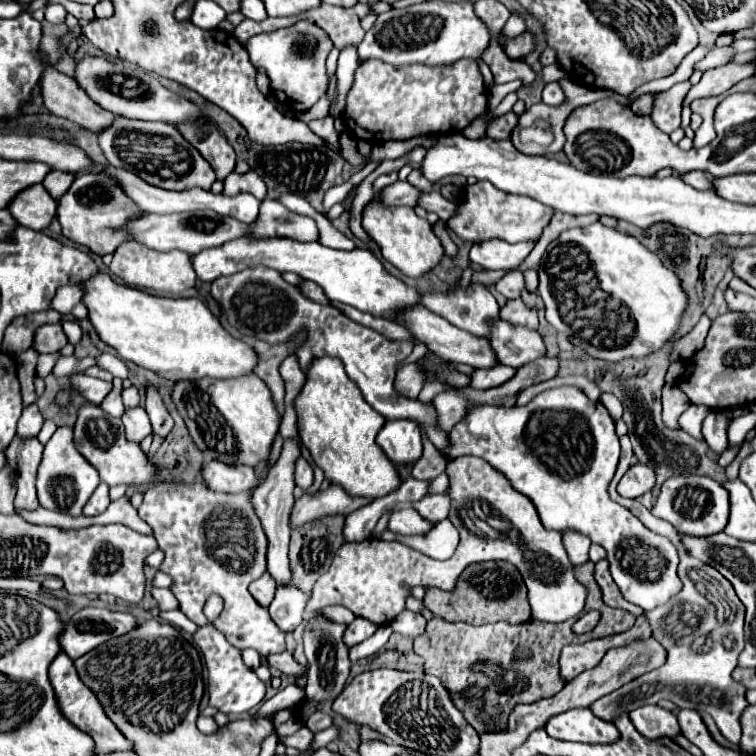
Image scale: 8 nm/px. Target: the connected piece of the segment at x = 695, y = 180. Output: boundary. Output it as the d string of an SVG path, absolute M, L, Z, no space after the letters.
M687 172L681 178L697 190L713 190L713 176L705 174L705 172Z

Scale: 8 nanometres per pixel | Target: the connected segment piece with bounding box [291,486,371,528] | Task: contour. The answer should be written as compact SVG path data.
M329 486L327 490L315 494L303 494L299 500L295 500L291 514L291 528L297 528L305 522L317 520L327 514L349 514L367 502L371 500L351 498L349 494L345 494L341 486Z

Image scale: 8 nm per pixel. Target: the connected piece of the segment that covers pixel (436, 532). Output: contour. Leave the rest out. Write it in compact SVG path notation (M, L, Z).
M448 518L438 523L433 529L423 536L411 536L411 538L395 538L389 530L383 532L385 540L397 540L403 542L431 558L437 560L447 560L451 558L451 554L455 554L457 550L457 542L459 542L459 534L457 529Z

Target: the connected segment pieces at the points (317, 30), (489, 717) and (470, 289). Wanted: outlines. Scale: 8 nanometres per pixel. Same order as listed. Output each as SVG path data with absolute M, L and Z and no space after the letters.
M297 22L287 26L285 30L263 32L247 40L245 44L251 64L257 68L265 68L271 80L271 90L277 102L283 106L285 112L301 114L309 110L327 90L327 74L325 74L325 60L333 50L333 42L321 26L313 26L313 22Z
M593 562L577 566L575 576L587 588L585 612L601 612L599 624L587 634L575 634L571 630L577 618L561 623L529 620L515 626L507 622L471 626L465 622L451 624L441 618L433 618L427 622L427 632L415 640L415 652L425 660L425 672L443 682L453 704L479 734L505 730L509 724L509 714L517 704L533 704L557 694L565 686L559 672L559 654L563 646L583 644L593 638L625 632L635 624L633 614L627 610L609 608L601 600L601 588L593 578Z
M471 284L455 294L423 294L421 304L431 312L443 316L453 326L467 330L475 336L489 336L493 324L499 320L499 306L493 294L481 286Z

